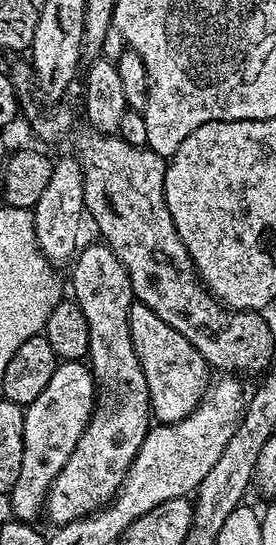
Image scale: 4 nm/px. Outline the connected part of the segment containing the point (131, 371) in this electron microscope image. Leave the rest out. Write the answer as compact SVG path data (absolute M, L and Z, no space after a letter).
M105 242L97 243L87 248L85 245L77 253L73 261L72 292L73 300L84 310L84 319L88 321L88 367L94 375L96 403L84 434L80 434L80 442L76 442L76 450L68 454L64 470L56 474L46 495L44 516L54 526L99 512L114 499L152 427L148 382L136 358L128 322L130 308L136 302L128 270Z

